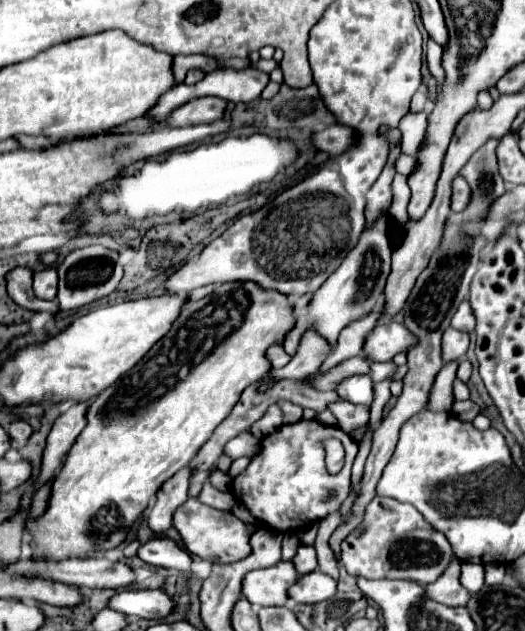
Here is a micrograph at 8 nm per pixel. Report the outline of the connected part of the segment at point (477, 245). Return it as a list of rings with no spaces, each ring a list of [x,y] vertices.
[[[489,138],[473,156],[471,160],[463,166],[463,170],[459,172],[459,176],[463,176],[471,188],[471,200],[467,204],[467,210],[457,212],[457,214],[449,214],[447,222],[445,222],[445,230],[443,230],[443,238],[441,244],[437,246],[433,258],[435,260],[435,268],[429,270],[431,276],[427,276],[427,270],[417,278],[415,288],[411,290],[407,302],[405,302],[405,318],[403,324],[407,326],[407,330],[417,338],[417,342],[413,346],[409,346],[407,350],[407,366],[409,372],[403,378],[403,394],[399,396],[397,404],[385,414],[381,426],[375,430],[373,434],[373,444],[371,444],[371,452],[365,464],[365,472],[359,484],[359,494],[357,500],[351,506],[351,514],[349,518],[339,524],[335,528],[335,532],[329,538],[329,546],[335,554],[335,560],[341,562],[341,542],[361,524],[363,514],[367,504],[371,502],[371,498],[375,496],[375,486],[379,482],[379,476],[383,472],[383,468],[387,466],[395,444],[399,440],[399,428],[403,426],[403,422],[407,422],[413,414],[417,414],[419,410],[425,408],[427,396],[429,396],[429,388],[435,380],[435,374],[441,370],[443,362],[439,358],[439,346],[441,346],[441,336],[443,332],[449,328],[453,314],[457,312],[457,306],[469,296],[469,284],[473,280],[473,274],[477,272],[479,260],[481,260],[481,252],[487,246],[487,238],[483,232],[483,226],[487,222],[487,210],[489,206],[505,192],[505,182],[499,174],[499,166],[497,166],[497,146],[499,146],[499,138]]]

